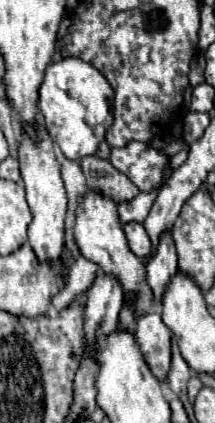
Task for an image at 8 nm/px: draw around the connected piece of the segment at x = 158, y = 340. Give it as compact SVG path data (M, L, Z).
M159 309L139 317L135 337L153 375L165 383L171 369L171 329L159 319Z

